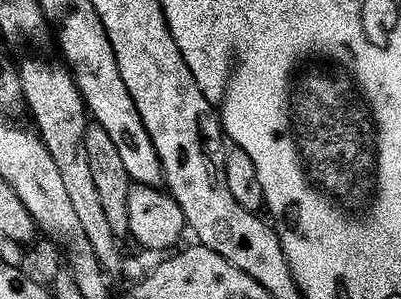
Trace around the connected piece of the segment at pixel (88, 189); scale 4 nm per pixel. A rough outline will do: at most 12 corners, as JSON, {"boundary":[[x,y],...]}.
{"boundary":[[61,62],[18,67],[25,106],[103,268],[119,236],[104,218],[88,112]]}

